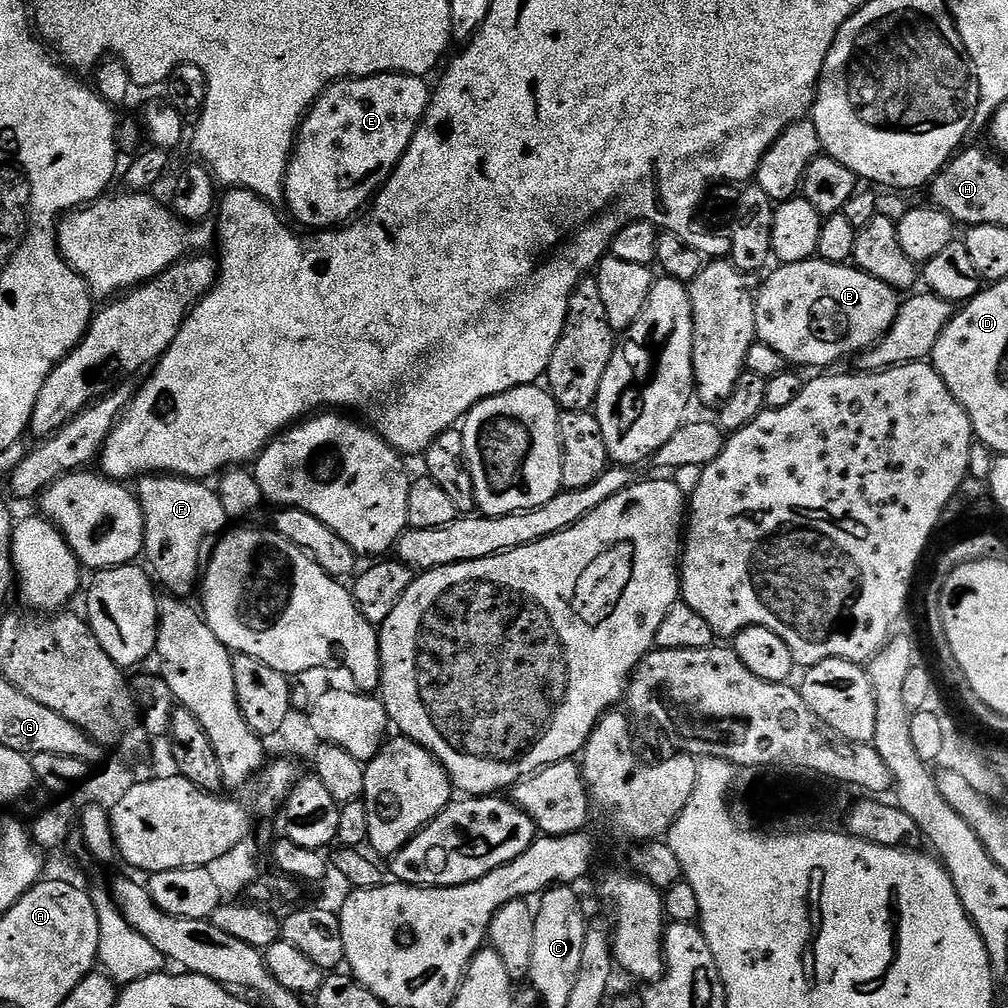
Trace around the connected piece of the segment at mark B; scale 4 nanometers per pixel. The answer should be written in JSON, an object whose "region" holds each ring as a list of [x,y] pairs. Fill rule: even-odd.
{"region":[[[819,258],[780,264],[767,273],[768,281],[755,293],[756,339],[773,348],[789,365],[828,370],[839,360],[859,357],[861,352],[873,348],[891,330],[902,303],[897,289],[876,280],[861,268],[848,264],[831,264]]]}

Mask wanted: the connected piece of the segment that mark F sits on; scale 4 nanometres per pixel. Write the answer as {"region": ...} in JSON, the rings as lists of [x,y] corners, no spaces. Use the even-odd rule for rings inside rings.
{"region":[[[153,474],[143,477],[134,488],[136,499],[139,500],[144,515],[143,559],[148,560],[147,567],[154,573],[155,579],[161,585],[164,583],[172,591],[169,593],[176,598],[188,598],[191,597],[190,594],[195,588],[197,591],[198,581],[202,576],[200,551],[204,548],[204,539],[207,536],[219,537],[230,524],[226,510],[222,510],[219,491],[212,489],[211,492],[208,486],[207,483],[199,480],[185,480],[182,476]]]}

